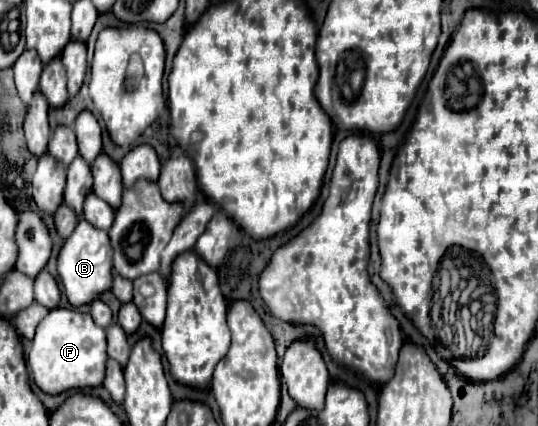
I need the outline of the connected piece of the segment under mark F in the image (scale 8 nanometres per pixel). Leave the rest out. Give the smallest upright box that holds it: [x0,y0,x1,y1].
[27,308,105,394]

